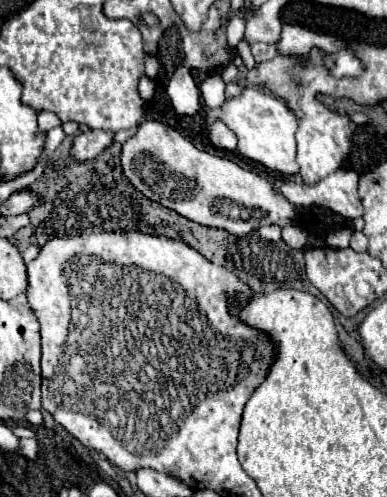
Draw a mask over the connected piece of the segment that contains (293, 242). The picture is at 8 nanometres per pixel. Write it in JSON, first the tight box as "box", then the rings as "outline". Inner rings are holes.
{"box":[283,226,307,250],"outline":[[[287,226],[287,228],[283,228],[283,242],[289,248],[303,250],[307,246],[307,232],[301,230],[299,226]]]}

